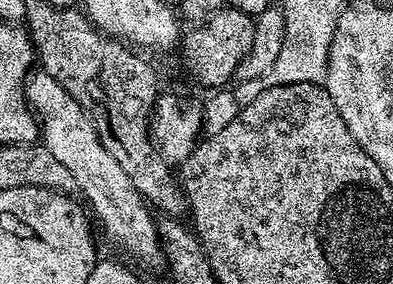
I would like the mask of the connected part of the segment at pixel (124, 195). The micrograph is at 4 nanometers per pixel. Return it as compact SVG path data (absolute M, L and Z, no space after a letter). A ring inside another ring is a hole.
M43 72L30 73L23 93L29 109L39 119L40 141L51 152L51 156L55 156L55 160L59 160L59 164L71 172L77 190L82 194L80 197L87 203L92 217L101 221L102 228L115 241L125 245L131 257L138 258L145 266L162 265L161 237L157 235L158 219L154 211L133 187L127 172L119 168L119 160L107 152L79 103L66 92L63 84L59 84L59 80Z

